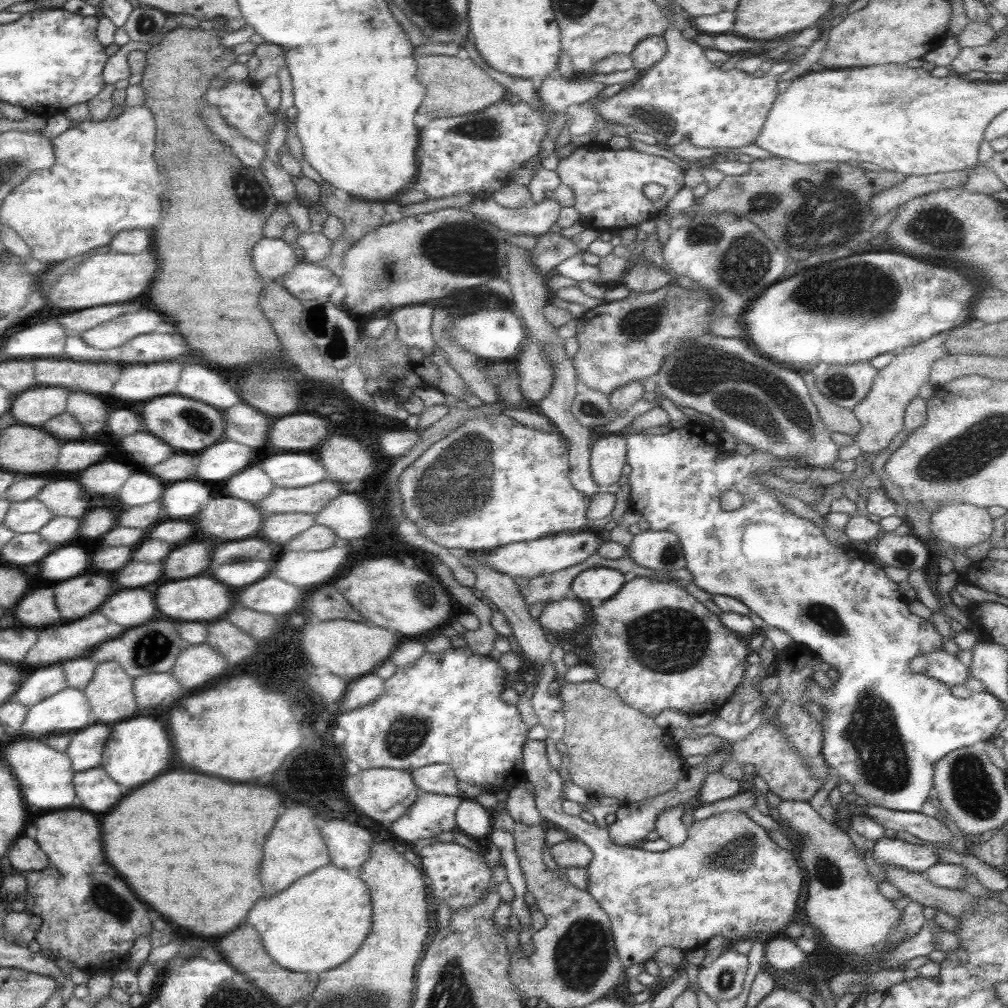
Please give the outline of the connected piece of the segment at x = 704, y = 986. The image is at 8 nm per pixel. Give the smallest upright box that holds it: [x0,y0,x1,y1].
[697,949,747,1004]

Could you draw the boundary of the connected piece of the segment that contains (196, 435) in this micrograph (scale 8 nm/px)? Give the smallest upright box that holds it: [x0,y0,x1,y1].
[139,396,224,452]

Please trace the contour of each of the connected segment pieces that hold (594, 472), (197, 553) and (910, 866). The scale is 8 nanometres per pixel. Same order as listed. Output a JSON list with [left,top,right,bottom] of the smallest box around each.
[[588,434,626,489],[163,542,211,578],[871,836,936,873]]

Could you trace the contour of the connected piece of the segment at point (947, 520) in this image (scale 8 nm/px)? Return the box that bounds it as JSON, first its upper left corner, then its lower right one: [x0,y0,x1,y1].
[929,504,993,550]

